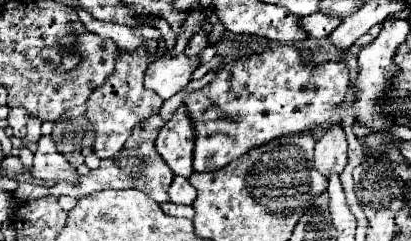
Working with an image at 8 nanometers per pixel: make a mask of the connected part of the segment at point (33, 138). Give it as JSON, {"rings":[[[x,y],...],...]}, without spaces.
{"rings":[[[29,118],[29,122],[27,122],[27,136],[21,138],[23,144],[29,146],[29,144],[37,142],[39,138],[41,138],[41,120],[39,118]]]}

